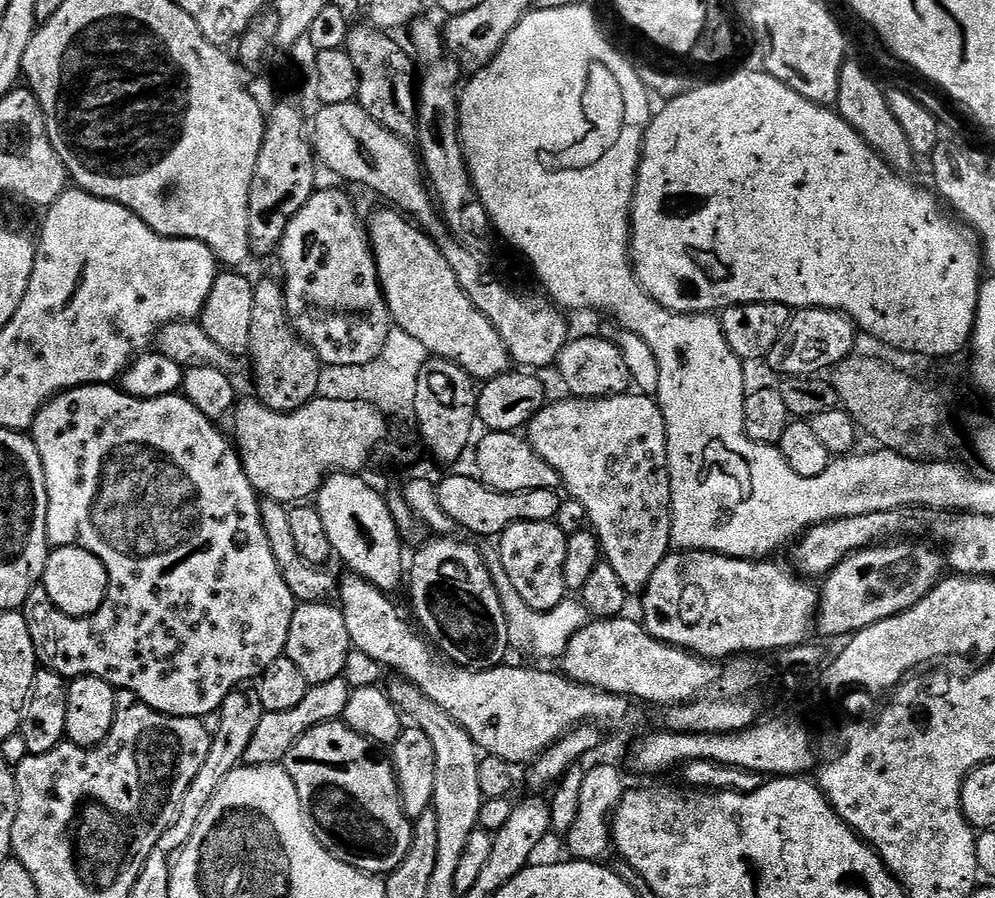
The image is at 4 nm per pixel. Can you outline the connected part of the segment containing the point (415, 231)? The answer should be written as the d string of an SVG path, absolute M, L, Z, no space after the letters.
M388 206L373 214L372 221L367 221L366 231L393 325L406 330L411 337L418 338L433 357L448 360L466 369L477 382L493 380L498 374L509 371L510 357L502 338L498 338L498 330L494 330L486 314L482 314L482 310L478 310L478 306L466 298L462 286L458 286L458 278L454 278L454 270L450 270L450 262L442 258L442 250L438 250L427 232L417 227L403 212Z

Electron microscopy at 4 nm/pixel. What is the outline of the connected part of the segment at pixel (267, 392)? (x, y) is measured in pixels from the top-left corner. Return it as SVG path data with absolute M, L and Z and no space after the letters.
M279 279L256 280L254 311L250 322L250 346L246 353L252 359L252 376L256 379L255 399L275 412L293 412L317 399L318 376L322 367L316 351L297 336L284 309L284 285Z

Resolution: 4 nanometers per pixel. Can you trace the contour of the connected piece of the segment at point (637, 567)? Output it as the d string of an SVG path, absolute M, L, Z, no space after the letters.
M632 395L607 396L606 398L598 398L597 400L563 398L564 400L558 401L557 404L552 404L552 402L545 403L540 413L526 425L526 439L539 456L546 458L546 462L550 462L550 466L554 466L554 470L558 470L563 491L571 499L582 502L582 506L586 506L588 524L591 531L596 534L596 541L600 543L600 555L603 563L613 568L614 574L618 574L622 586L629 594L640 594L643 593L645 586L650 582L654 570L658 570L658 566L662 566L662 562L669 556L670 549L672 548L672 487L670 486L670 478L668 477L666 422L664 421L664 415L659 403L651 395L648 395L649 397Z

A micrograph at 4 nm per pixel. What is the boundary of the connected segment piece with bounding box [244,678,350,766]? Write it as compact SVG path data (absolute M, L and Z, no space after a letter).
M343 678L325 684L314 684L309 687L306 698L302 698L302 703L294 706L294 710L265 712L262 722L258 722L258 728L254 730L254 736L250 738L250 744L246 746L244 764L266 766L283 762L290 746L294 746L294 742L302 738L302 734L306 734L314 726L343 717L349 691L348 683Z

